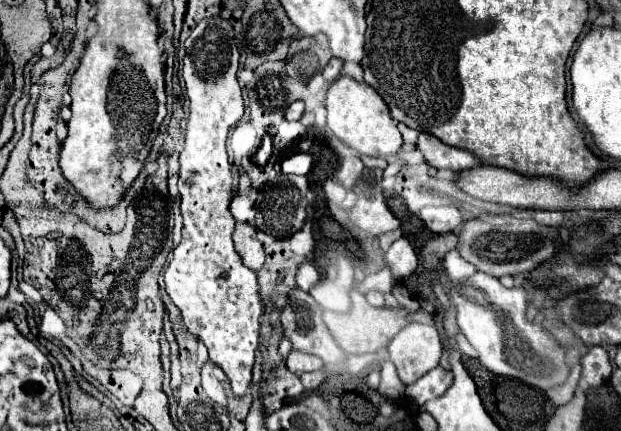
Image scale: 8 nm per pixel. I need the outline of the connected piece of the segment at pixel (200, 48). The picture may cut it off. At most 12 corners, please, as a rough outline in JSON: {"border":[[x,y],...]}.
{"border":[[230,21],[184,41],[182,241],[164,273],[236,395],[262,301],[232,243],[226,137],[242,119]]}

